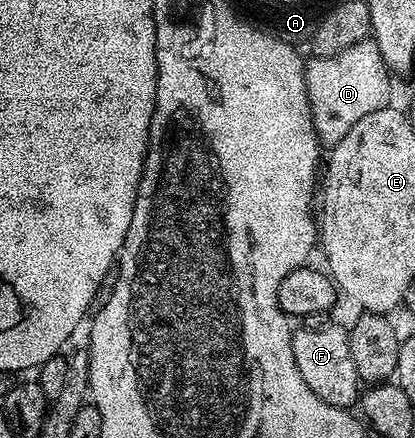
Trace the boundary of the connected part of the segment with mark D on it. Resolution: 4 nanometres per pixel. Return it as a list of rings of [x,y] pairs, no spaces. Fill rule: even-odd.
[[[373,40],[353,44],[333,57],[310,58],[304,68],[313,123],[324,145],[337,145],[363,116],[383,109],[392,101],[391,76]]]

